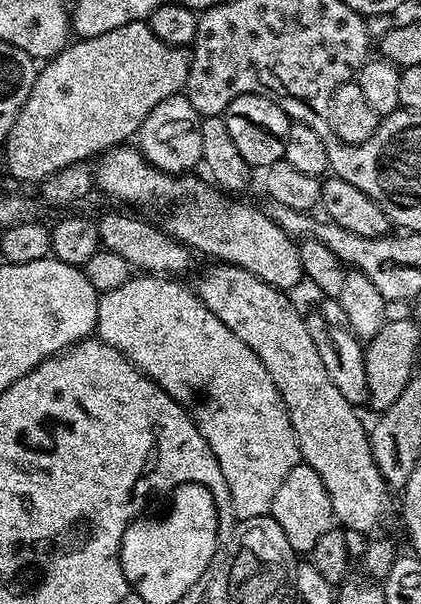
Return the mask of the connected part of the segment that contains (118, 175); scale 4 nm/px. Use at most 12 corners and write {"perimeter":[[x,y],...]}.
{"perimeter":[[135,147],[94,162],[98,192],[163,216],[207,259],[291,291],[296,238],[202,176]]}

